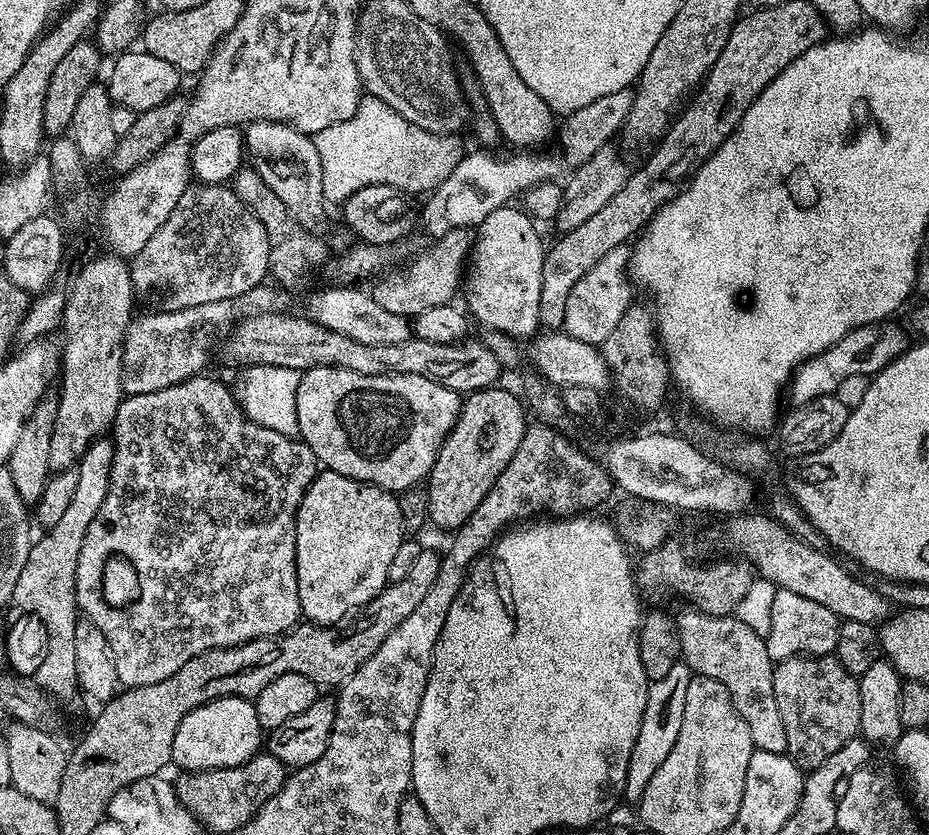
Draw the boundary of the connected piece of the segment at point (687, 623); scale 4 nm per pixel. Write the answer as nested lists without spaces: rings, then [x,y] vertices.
[[[699,610],[687,611],[675,617],[683,663],[693,673],[720,680],[722,686],[730,690],[730,698],[738,714],[742,714],[742,722],[750,726],[753,749],[787,753],[786,726],[782,726],[782,714],[778,714],[778,701],[774,699],[774,662],[766,650],[765,637],[754,634],[754,630],[735,615],[711,616]]]

